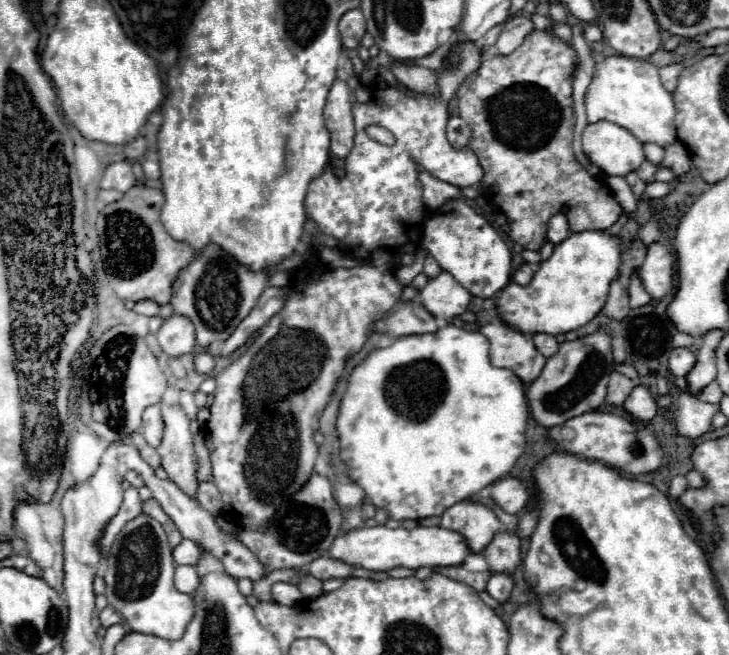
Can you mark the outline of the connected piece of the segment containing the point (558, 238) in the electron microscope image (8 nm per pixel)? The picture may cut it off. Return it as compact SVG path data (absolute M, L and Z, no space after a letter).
M559 212L559 214L551 216L551 220L549 220L549 230L547 230L547 238L549 238L553 244L559 244L559 242L563 242L567 236L569 236L569 226L567 226L565 214Z

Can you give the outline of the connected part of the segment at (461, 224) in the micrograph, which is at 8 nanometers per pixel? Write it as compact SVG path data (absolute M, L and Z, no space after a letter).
M461 200L447 202L425 222L423 248L439 262L441 270L449 272L477 298L493 298L511 278L511 252L505 240L483 216Z

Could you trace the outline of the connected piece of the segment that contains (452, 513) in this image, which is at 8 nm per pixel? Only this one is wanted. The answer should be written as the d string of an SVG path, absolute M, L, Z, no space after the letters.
M457 502L447 508L441 518L443 528L451 528L459 532L467 544L471 544L471 552L479 554L493 540L493 536L501 530L501 522L483 504L473 502Z

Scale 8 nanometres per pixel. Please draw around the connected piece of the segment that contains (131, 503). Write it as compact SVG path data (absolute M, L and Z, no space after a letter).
M129 486L129 488L125 490L125 498L123 498L123 504L121 504L119 514L107 524L107 528L105 528L105 532L103 532L101 550L103 550L105 554L109 552L111 544L115 542L117 534L121 532L121 528L123 528L129 520L133 520L135 516L141 514L141 502L143 502L143 500L141 500L141 496L139 496L139 490L133 488L133 486Z

